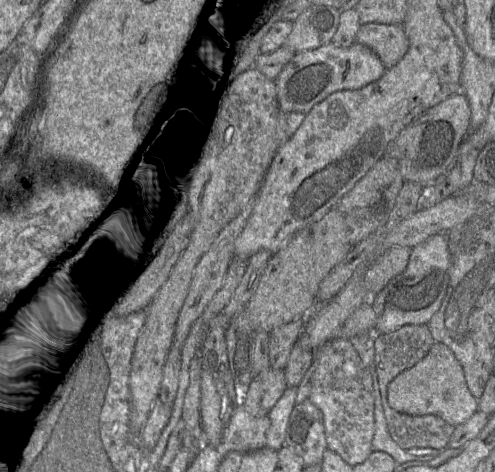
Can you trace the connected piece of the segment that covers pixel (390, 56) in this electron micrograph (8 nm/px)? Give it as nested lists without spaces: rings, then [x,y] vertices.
[[[362,24],[356,42],[370,48],[386,69],[396,65],[409,48],[404,27],[398,24]]]

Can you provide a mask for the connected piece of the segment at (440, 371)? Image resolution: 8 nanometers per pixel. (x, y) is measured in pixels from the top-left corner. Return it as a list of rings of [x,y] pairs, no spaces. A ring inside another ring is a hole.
[[[434,343],[422,360],[389,383],[387,399],[389,406],[398,413],[411,416],[435,415],[454,427],[463,424],[478,411],[478,400],[467,387],[460,363],[442,343]]]

